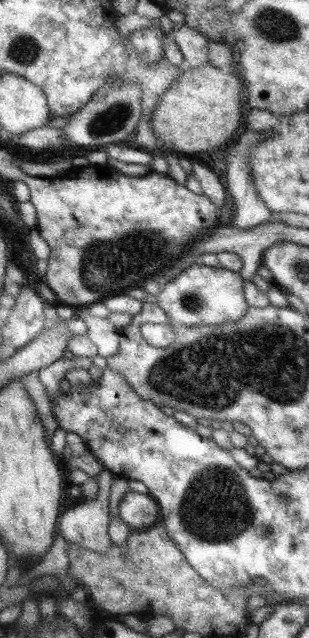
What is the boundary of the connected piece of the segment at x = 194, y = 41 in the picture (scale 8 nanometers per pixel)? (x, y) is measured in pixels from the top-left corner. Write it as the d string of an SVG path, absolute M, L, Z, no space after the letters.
M186 24L173 26L170 36L182 53L183 60L179 64L180 68L196 68L208 62L209 39L197 32L197 29L189 28Z

